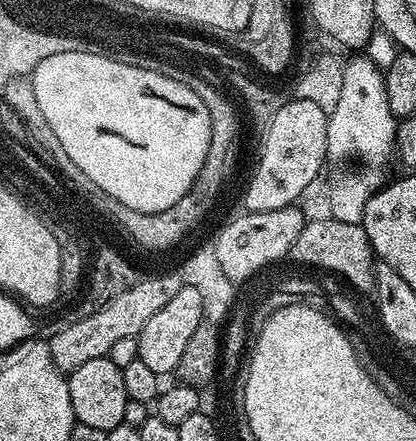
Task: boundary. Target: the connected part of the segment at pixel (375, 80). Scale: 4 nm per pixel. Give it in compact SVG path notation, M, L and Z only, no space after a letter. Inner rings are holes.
M348 58L344 62L341 97L327 117L327 154L334 159L360 159L363 163L383 163L392 158L397 116L389 109L384 72L369 58Z

